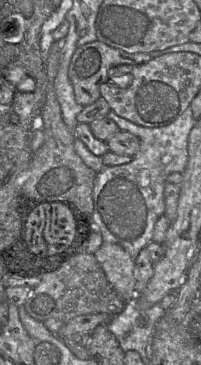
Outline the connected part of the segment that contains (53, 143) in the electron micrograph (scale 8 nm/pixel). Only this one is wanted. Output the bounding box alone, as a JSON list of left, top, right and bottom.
[19,40,96,230]

